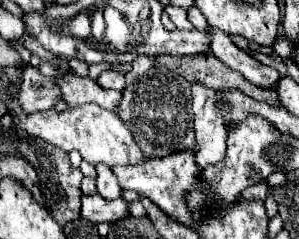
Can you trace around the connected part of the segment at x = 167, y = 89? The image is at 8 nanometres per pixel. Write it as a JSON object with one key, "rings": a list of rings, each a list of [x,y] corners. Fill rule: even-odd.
{"rings":[[[154,66],[148,76],[138,78],[122,90],[122,104],[118,106],[120,120],[132,132],[138,148],[148,158],[164,158],[176,152],[194,150],[194,126],[190,112],[190,82],[168,68]]]}

